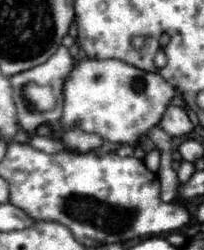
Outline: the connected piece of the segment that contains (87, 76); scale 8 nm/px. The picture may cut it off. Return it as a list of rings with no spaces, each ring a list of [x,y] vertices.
[[[82,59],[64,85],[64,115],[50,127],[56,137],[62,137],[70,127],[80,127],[112,143],[136,143],[140,135],[146,135],[160,123],[172,97],[174,87],[158,73],[140,71],[116,59]]]

